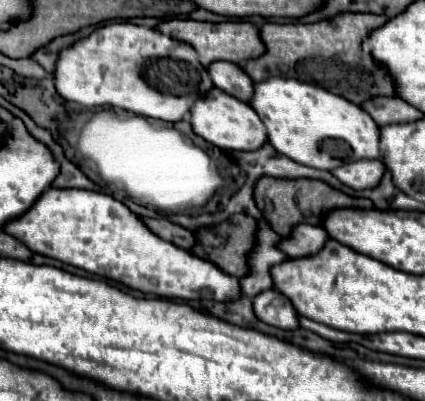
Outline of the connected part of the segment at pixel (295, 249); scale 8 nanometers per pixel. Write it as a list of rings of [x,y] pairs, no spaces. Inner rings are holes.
[[[298,224],[294,228],[294,234],[280,242],[280,248],[288,254],[288,258],[302,258],[318,254],[328,240],[330,236],[322,226]]]

